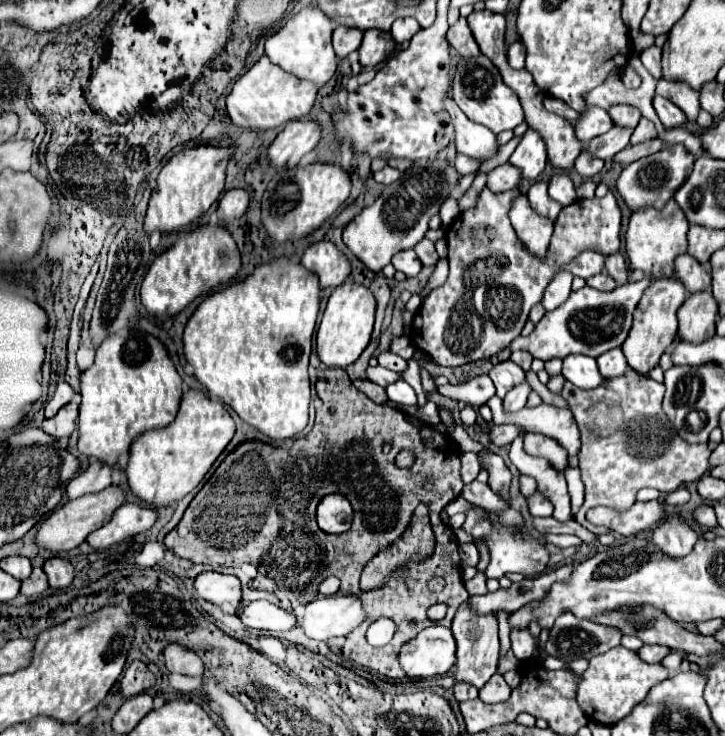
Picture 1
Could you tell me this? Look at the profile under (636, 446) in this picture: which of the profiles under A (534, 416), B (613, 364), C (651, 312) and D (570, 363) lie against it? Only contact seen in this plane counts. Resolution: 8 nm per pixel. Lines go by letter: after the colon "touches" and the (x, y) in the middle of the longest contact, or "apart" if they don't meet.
A: touches (577, 427)
B: touches (616, 376)
C: touches (637, 371)
D: touches (584, 388)

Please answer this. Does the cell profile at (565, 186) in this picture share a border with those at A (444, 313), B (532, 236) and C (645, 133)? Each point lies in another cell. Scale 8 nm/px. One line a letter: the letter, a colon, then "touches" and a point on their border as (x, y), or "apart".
A: touches (570, 203)
B: apart
C: apart

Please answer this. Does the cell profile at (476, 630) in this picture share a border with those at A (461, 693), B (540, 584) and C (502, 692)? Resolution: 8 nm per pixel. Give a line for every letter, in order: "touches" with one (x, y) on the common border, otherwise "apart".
A: touches (469, 683)
B: touches (477, 610)
C: touches (486, 681)

